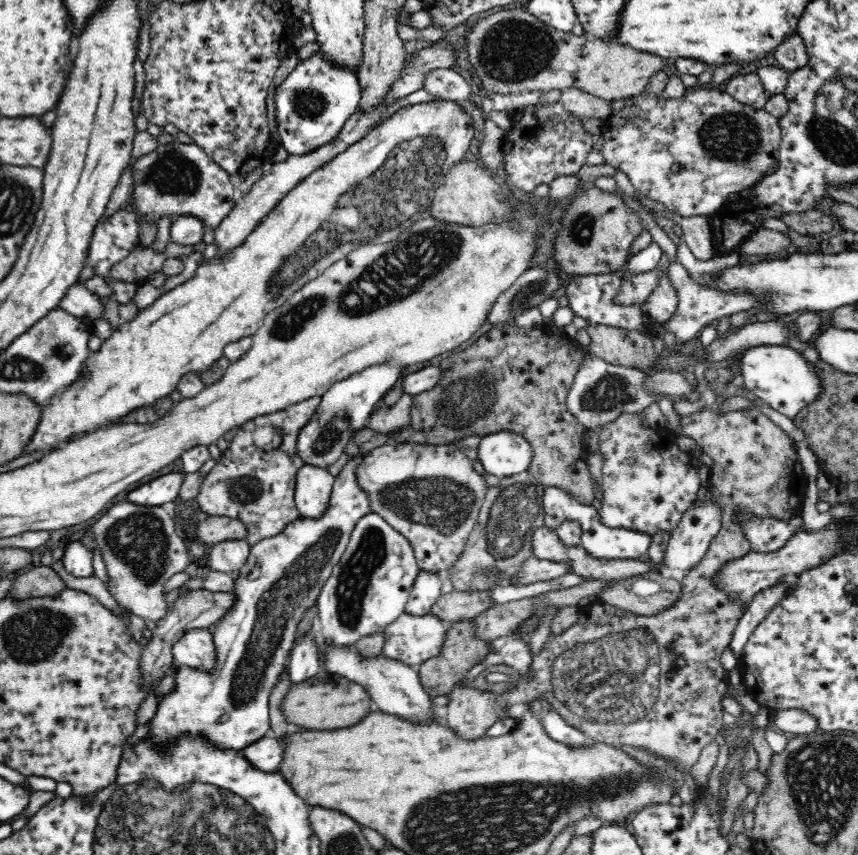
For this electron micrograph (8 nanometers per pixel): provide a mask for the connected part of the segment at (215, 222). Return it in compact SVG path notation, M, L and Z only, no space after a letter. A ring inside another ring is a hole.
M176 140L158 144L153 151L134 158L134 162L130 164L130 170L132 170L132 191L126 204L120 210L133 208L137 215L138 226L150 222L157 226L162 218L190 216L202 221L204 230L215 229L235 206L233 194L236 187L230 183L230 176L196 143L182 143Z

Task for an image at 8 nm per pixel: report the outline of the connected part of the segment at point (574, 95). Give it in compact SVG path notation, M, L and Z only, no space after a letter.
M575 86L565 88L561 92L559 101L562 106L582 118L608 118L610 115L610 103L596 98Z

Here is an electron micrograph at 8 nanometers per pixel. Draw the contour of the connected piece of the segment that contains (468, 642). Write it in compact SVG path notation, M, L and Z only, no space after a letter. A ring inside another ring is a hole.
M456 621L448 625L448 630L444 632L444 640L437 656L428 658L420 664L420 683L424 691L434 699L437 696L448 695L453 692L455 685L465 679L470 668L473 668L489 652L490 642L476 639L474 625L472 621Z

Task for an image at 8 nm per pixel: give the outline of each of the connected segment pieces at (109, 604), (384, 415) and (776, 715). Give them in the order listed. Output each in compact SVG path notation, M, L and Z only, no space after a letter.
M62 560L52 565L52 569L58 574L58 577L64 582L64 588L71 590L80 590L93 595L104 605L106 609L118 613L121 608L118 607L117 601L106 590L104 582L98 576L80 577L66 572L62 565Z
M403 395L393 405L379 403L368 416L366 428L370 428L380 434L390 434L400 428L410 426L410 406L412 406L412 395Z
M788 709L772 712L772 726L781 732L793 733L804 736L820 732L820 723L812 717L808 710Z

